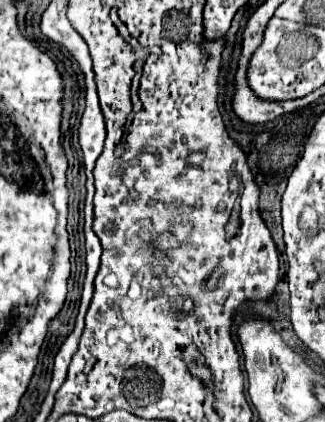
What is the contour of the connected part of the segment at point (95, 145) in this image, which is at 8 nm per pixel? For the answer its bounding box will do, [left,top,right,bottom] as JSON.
[80,113,106,165]

